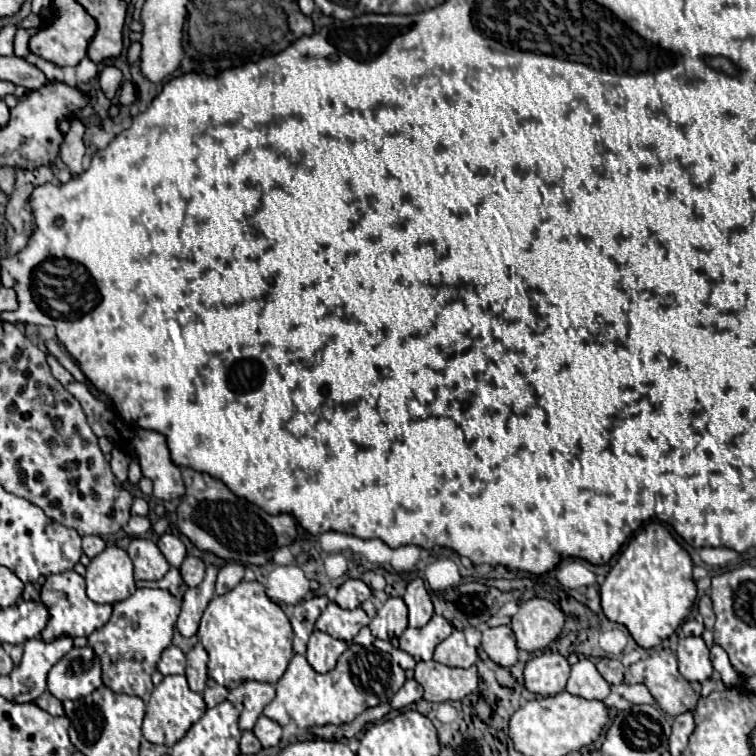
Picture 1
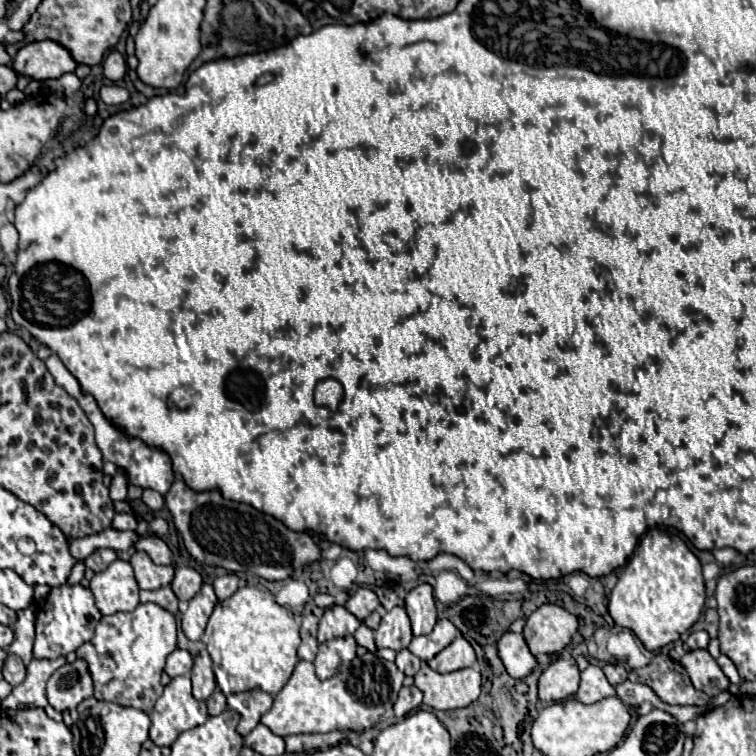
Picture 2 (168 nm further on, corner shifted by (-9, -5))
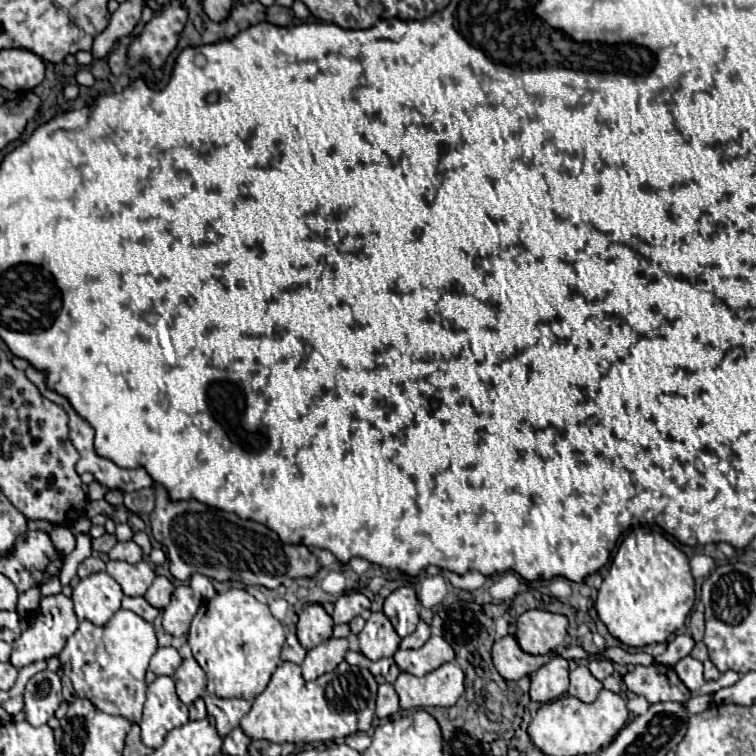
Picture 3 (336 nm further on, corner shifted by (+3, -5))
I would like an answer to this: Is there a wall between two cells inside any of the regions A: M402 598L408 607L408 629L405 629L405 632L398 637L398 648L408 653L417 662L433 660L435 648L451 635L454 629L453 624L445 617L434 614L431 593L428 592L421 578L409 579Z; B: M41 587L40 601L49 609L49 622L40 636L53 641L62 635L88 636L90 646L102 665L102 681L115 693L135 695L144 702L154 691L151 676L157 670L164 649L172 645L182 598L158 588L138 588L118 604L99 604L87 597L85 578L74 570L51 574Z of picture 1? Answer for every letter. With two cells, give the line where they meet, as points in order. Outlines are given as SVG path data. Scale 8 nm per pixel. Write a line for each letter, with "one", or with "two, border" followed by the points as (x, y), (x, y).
A: two, border (434, 614), (422, 626), (408, 627)
B: two, border (113, 605), (108, 621), (103, 626), (96, 628), (88, 636)

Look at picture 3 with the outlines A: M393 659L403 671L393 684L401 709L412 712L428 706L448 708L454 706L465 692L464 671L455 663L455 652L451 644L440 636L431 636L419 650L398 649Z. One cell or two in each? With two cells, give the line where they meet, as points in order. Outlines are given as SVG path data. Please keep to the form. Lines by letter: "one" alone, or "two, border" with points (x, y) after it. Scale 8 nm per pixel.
A: two, border (454, 662), (444, 663), (421, 676), (403, 671)

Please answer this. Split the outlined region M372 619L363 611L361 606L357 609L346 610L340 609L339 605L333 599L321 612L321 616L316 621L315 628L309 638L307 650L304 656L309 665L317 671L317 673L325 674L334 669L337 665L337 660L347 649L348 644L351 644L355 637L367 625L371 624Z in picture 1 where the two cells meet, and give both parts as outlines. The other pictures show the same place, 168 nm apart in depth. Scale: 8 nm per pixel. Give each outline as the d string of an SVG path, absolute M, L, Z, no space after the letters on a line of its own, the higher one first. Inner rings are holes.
M333 599L321 612L316 621L315 628L331 635L335 639L346 641L351 644L355 637L372 619L363 611L361 606L357 609L340 609Z
M314 629L307 644L304 656L317 673L325 674L334 669L337 660L347 649L348 643Z

